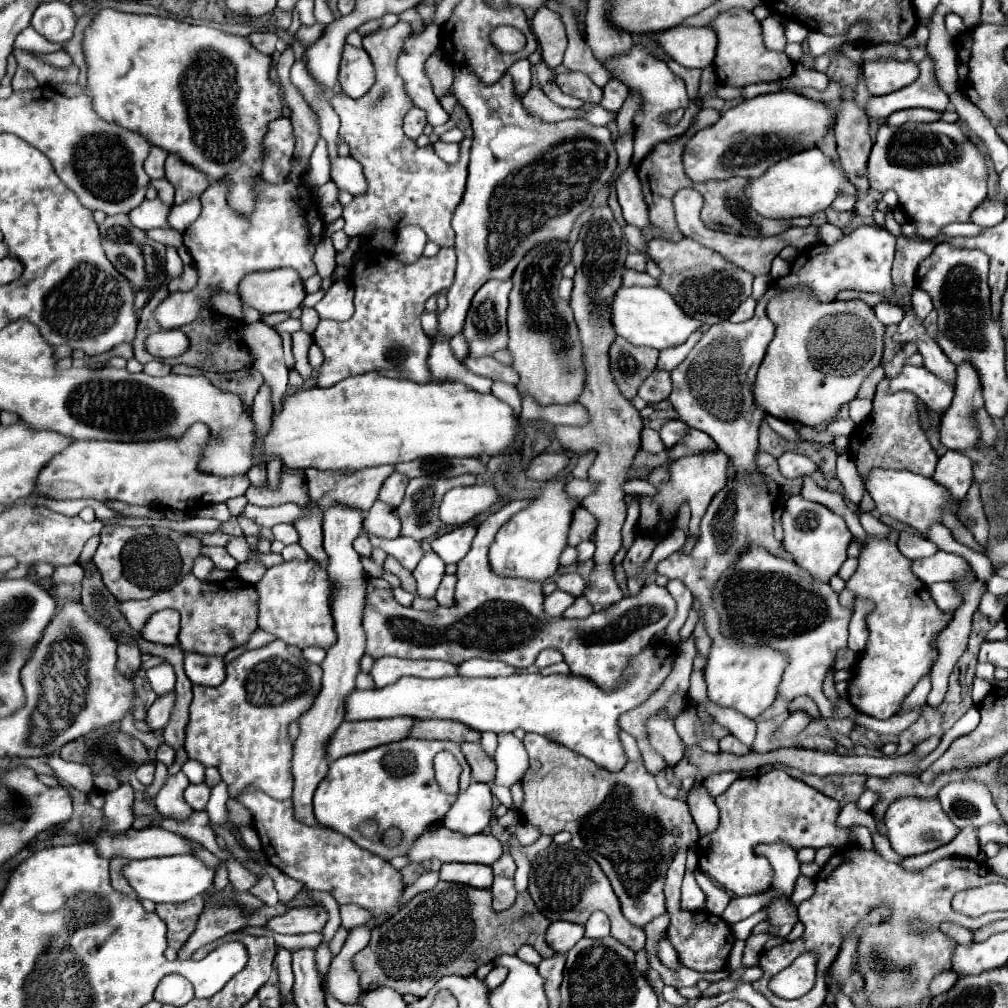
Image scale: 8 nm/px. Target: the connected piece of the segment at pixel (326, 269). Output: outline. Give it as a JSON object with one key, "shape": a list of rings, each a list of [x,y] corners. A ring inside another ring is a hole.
{"shape":[[[325,236],[323,238],[323,242],[319,244],[319,250],[315,252],[315,256],[313,256],[313,262],[315,262],[315,266],[317,266],[317,272],[321,274],[321,278],[327,278],[327,276],[331,276],[333,274],[333,270],[335,270],[335,248],[331,246],[331,240]]]}

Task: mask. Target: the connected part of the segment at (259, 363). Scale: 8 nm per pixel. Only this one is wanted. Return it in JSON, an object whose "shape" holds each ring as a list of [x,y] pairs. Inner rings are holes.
{"shape":[[[255,322],[245,326],[245,344],[253,350],[255,356],[253,368],[257,368],[263,374],[267,386],[271,388],[271,402],[273,410],[277,412],[279,404],[283,404],[289,379],[281,338],[265,322]]]}

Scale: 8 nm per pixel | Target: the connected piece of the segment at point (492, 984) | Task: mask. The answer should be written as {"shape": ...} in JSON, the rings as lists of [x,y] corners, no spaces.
{"shape":[[[495,966],[495,968],[487,974],[485,982],[487,982],[487,986],[489,986],[491,990],[495,990],[499,984],[503,984],[505,978],[507,978],[507,968],[499,968],[499,966]]]}

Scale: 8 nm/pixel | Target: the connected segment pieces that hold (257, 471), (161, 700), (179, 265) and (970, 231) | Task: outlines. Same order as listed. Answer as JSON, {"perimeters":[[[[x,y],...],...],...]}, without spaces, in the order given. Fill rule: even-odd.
{"perimeters":[[[[263,462],[263,464],[255,464],[255,466],[251,466],[251,470],[247,472],[247,476],[249,476],[251,484],[261,486],[263,480],[267,478],[267,474],[265,474],[265,462]]],[[[167,694],[167,696],[159,696],[155,700],[155,704],[147,710],[145,722],[151,728],[151,732],[165,728],[165,724],[169,722],[169,714],[171,714],[173,704],[175,704],[175,694]]],[[[167,246],[167,274],[169,274],[169,278],[177,278],[181,274],[181,270],[183,270],[183,262],[177,254],[177,248]]],[[[967,222],[967,224],[951,224],[943,230],[945,236],[977,236],[981,234],[985,228],[979,228],[977,224],[973,222]]]]}

